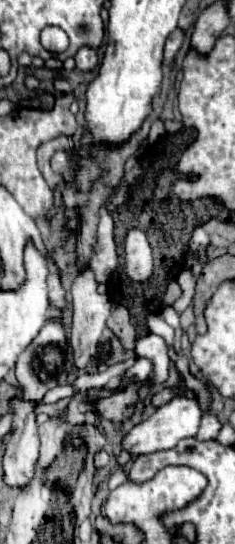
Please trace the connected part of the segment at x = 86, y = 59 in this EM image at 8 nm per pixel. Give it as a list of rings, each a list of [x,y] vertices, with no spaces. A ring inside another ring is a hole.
[[[82,47],[78,49],[78,53],[74,55],[74,61],[76,61],[76,67],[80,71],[88,71],[92,69],[96,63],[98,63],[98,55],[96,55],[96,49],[90,49],[90,47]]]

